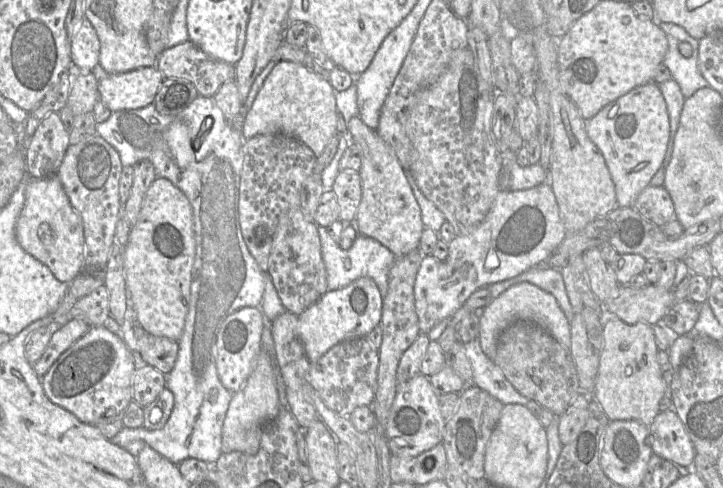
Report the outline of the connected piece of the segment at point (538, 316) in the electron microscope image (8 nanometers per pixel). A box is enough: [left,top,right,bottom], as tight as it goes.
[478,282,570,360]

